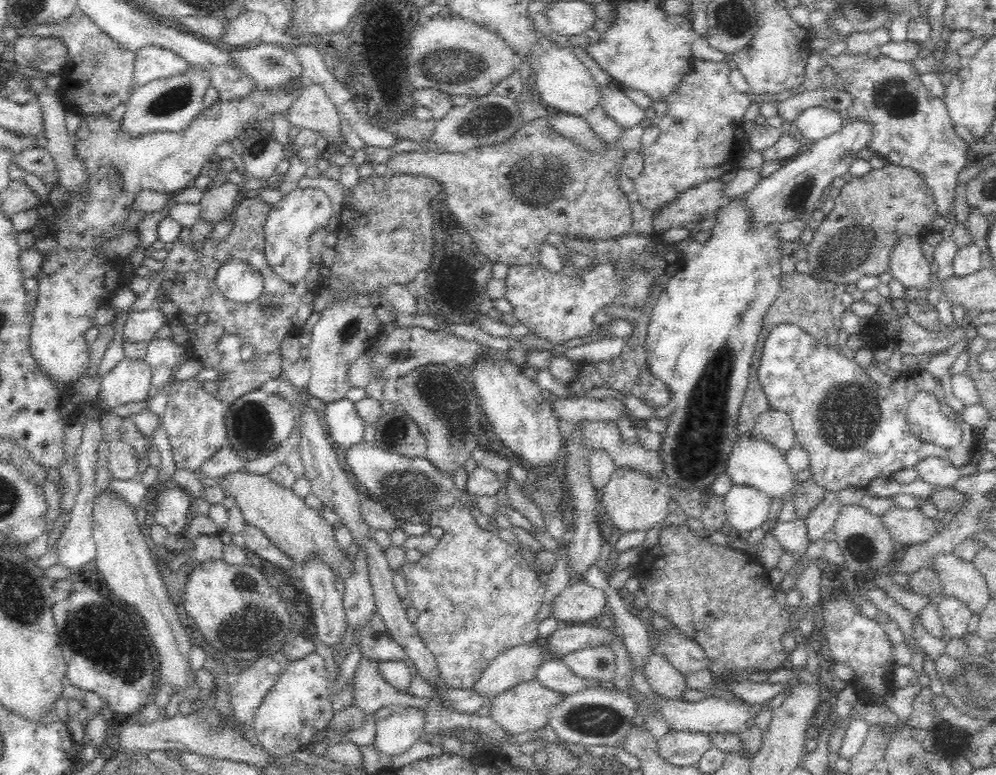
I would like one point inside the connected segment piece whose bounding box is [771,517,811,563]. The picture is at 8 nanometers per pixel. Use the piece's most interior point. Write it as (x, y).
(791, 535)

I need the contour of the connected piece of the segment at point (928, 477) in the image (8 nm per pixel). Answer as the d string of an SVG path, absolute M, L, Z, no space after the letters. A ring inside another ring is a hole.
M927 456L923 459L914 466L918 474L917 479L923 480L936 489L953 488L960 479L975 476L978 473L978 465L975 466L975 464L956 467L936 456Z

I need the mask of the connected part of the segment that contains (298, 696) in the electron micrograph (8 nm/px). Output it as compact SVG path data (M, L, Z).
M317 653L292 661L253 716L253 741L278 756L292 754L310 745L314 734L322 731L334 718L335 711L327 690L329 676L323 658Z

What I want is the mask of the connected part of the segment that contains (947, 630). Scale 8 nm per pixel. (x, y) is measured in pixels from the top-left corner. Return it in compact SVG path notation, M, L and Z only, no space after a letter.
M940 597L937 599L938 613L944 626L942 642L950 642L954 638L966 636L968 622L972 618L970 609L956 597Z

